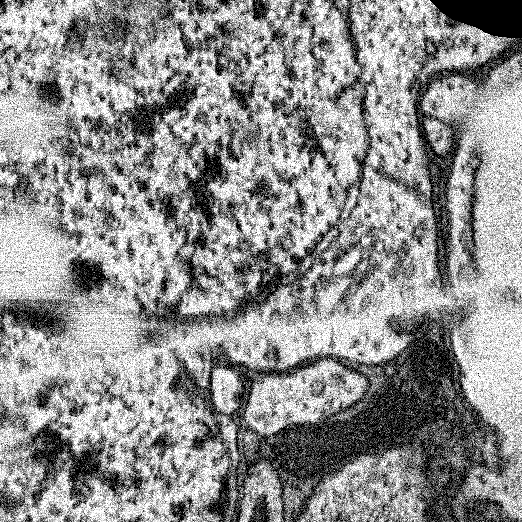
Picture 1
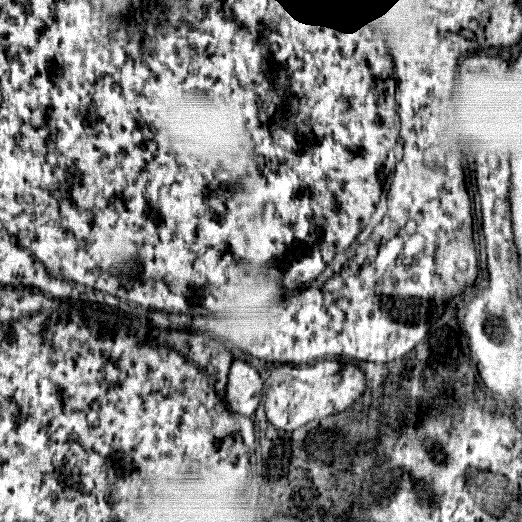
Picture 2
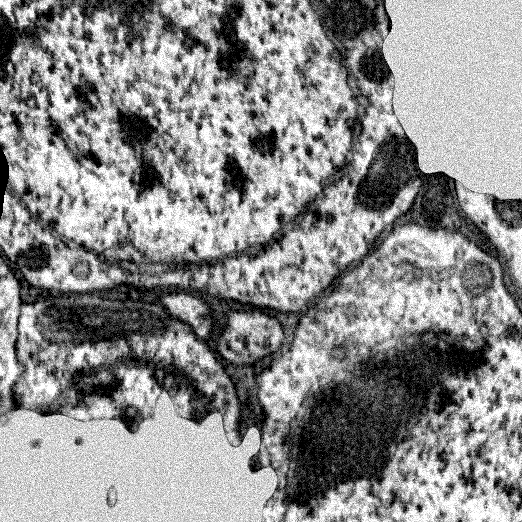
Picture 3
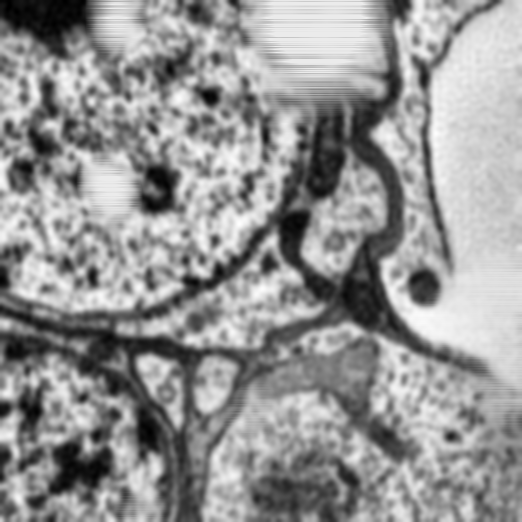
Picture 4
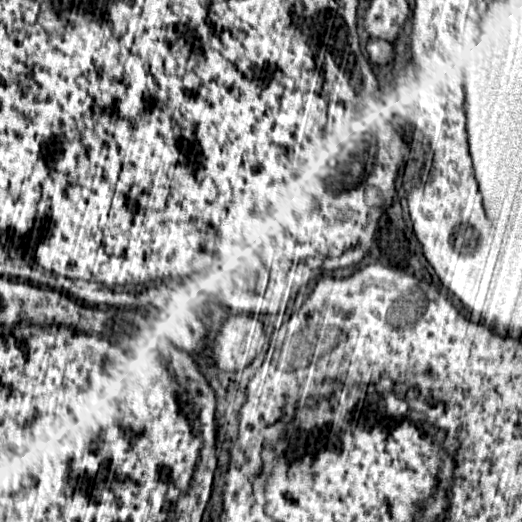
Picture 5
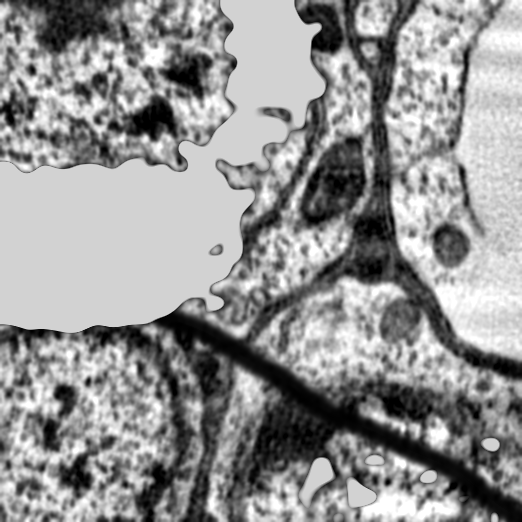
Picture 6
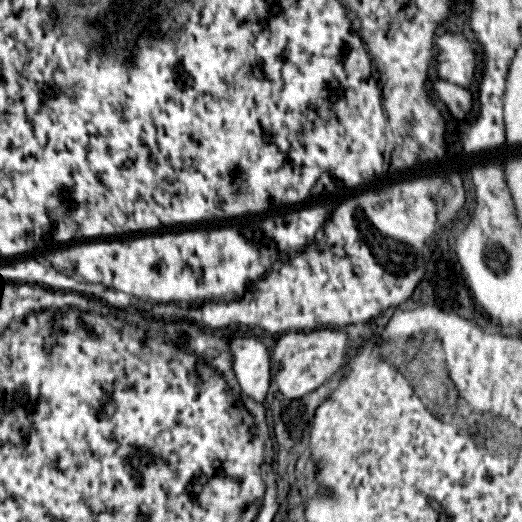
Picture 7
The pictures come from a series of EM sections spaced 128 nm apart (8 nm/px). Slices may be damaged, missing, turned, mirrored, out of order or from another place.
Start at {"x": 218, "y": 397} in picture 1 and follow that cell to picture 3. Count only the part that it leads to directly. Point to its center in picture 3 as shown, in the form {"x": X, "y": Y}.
{"x": 185, "y": 307}

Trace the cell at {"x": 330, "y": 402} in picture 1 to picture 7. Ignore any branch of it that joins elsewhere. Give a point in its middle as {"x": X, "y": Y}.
{"x": 303, "y": 360}

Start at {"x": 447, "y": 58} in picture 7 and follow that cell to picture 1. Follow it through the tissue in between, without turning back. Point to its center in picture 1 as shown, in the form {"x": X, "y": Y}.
{"x": 452, "y": 97}

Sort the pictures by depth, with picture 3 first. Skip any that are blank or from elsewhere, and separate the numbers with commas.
3, 6, 5, 4, 7, 2, 1

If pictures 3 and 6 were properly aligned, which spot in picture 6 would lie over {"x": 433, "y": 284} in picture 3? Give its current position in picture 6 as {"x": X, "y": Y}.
{"x": 359, "y": 316}

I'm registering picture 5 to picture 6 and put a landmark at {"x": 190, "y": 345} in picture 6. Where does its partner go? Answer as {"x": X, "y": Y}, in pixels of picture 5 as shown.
{"x": 181, "y": 362}

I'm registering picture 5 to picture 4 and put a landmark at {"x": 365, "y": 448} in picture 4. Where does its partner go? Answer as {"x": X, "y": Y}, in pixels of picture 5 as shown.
{"x": 408, "y": 408}

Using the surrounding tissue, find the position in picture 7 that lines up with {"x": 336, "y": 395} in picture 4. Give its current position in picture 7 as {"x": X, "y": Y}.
{"x": 413, "y": 373}

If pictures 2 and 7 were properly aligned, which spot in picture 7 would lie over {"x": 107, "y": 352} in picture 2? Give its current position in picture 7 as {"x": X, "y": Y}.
{"x": 118, "y": 339}

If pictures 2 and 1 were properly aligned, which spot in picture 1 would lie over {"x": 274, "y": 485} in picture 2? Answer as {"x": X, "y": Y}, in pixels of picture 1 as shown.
{"x": 247, "y": 490}

